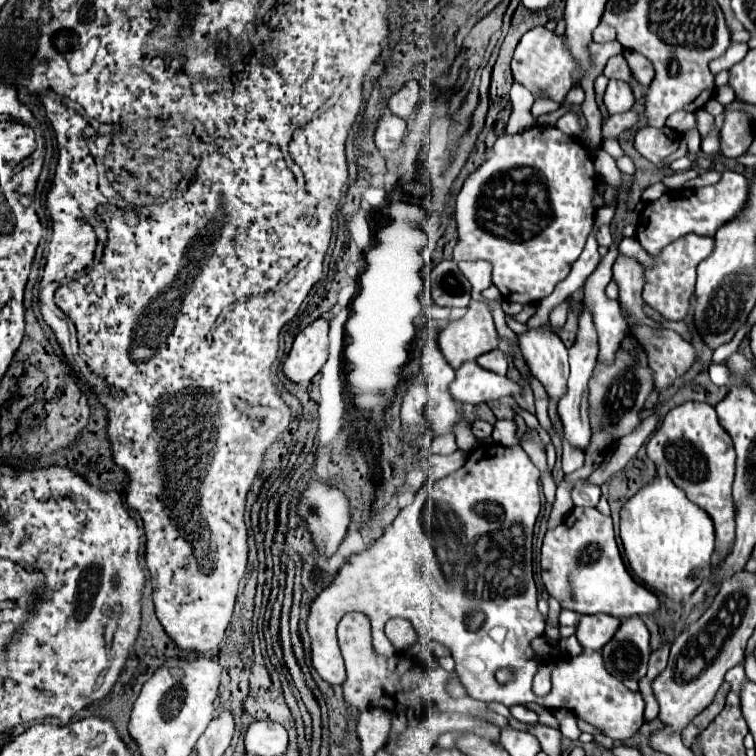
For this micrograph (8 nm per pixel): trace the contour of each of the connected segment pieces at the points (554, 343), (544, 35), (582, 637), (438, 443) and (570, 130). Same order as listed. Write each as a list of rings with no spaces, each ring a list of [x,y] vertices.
[[[547,323],[539,325],[539,327],[527,327],[525,333],[517,335],[523,357],[531,369],[531,373],[545,385],[545,391],[549,393],[549,397],[559,399],[561,391],[565,389],[567,377],[569,377],[569,363],[567,363],[567,347],[563,345],[563,341],[559,339],[557,333],[549,331]]]
[[[535,27],[521,37],[511,61],[511,71],[515,83],[529,89],[533,95],[551,99],[555,103],[565,103],[567,93],[575,85],[573,75],[579,71],[579,61],[571,55],[565,35],[557,35],[547,27]]]
[[[581,615],[577,625],[577,639],[587,651],[603,649],[621,627],[621,621],[623,619],[613,615]]]
[[[453,435],[433,439],[431,453],[435,453],[435,455],[451,455],[451,453],[455,453],[455,451],[457,451],[457,445],[455,445],[455,437],[453,437]]]
[[[568,112],[555,123],[557,129],[561,129],[563,133],[572,137],[578,137],[581,133],[581,127],[577,116]]]

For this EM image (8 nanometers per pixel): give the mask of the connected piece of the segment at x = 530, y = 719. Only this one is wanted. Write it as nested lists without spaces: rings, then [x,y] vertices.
[[[514,705],[510,707],[510,712],[515,719],[525,724],[536,723],[538,721],[537,713],[524,705]]]

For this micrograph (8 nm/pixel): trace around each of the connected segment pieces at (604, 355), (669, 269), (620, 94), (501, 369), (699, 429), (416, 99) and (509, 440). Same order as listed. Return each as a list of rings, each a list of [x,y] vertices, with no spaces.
[[[617,245],[609,247],[609,253],[601,259],[593,275],[585,283],[585,301],[593,311],[595,327],[599,333],[599,359],[605,363],[613,361],[617,343],[625,335],[625,319],[621,319],[621,309],[617,301],[605,297],[605,287],[611,281],[611,265],[617,259]]]
[[[685,235],[673,243],[669,243],[657,257],[645,253],[637,238],[623,238],[619,245],[619,255],[635,257],[645,269],[645,285],[643,285],[643,299],[649,307],[653,307],[663,319],[679,321],[685,317],[689,307],[689,297],[695,291],[695,269],[697,265],[713,251],[713,239],[705,239],[699,235]]]
[[[609,81],[607,85],[607,91],[605,91],[605,97],[603,97],[603,103],[609,111],[609,115],[615,115],[615,113],[625,113],[633,107],[635,99],[633,99],[633,93],[629,89],[627,83],[623,81]]]
[[[493,349],[485,355],[481,355],[477,359],[477,363],[481,363],[481,367],[489,369],[489,371],[497,371],[499,375],[505,375],[507,373],[507,357],[501,349]]]
[[[687,401],[687,403],[673,407],[663,417],[655,435],[649,439],[647,455],[649,455],[649,459],[653,459],[657,469],[671,475],[671,479],[677,483],[677,487],[681,487],[693,503],[697,503],[699,507],[705,507],[705,511],[709,511],[709,515],[715,523],[715,535],[717,535],[717,557],[713,559],[713,561],[717,561],[721,555],[725,555],[729,551],[729,547],[733,543],[735,521],[733,521],[731,483],[733,483],[733,473],[735,473],[735,449],[733,449],[733,441],[731,441],[729,433],[721,427],[721,423],[717,419],[715,407],[709,403],[699,403],[699,401]]]
[[[409,81],[389,99],[389,109],[401,119],[409,119],[421,105],[421,87],[417,81]]]
[[[497,421],[493,429],[493,439],[501,445],[517,445],[515,439],[515,423],[513,421]]]

